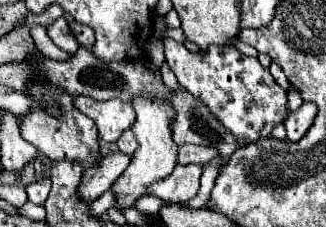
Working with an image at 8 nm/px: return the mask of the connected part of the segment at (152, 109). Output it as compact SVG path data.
M135 97L133 109L137 113L137 121L133 125L133 133L139 141L139 149L135 151L135 157L131 159L129 167L123 171L119 181L111 187L115 193L115 207L119 211L133 207L135 201L143 195L147 195L149 185L153 185L159 179L165 179L173 173L177 165L177 145L171 141L171 109L163 105L163 101L151 101L147 97Z

